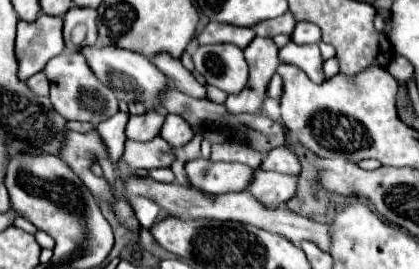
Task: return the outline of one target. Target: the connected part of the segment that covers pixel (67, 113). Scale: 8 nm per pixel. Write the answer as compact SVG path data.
M77 51L59 53L45 65L43 73L47 75L51 85L49 99L53 103L53 109L59 111L67 121L89 121L97 125L119 111L115 93L107 85L101 85L97 77L93 77L93 71L89 69L85 57L81 57L81 53Z

